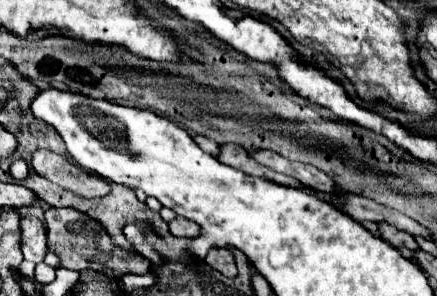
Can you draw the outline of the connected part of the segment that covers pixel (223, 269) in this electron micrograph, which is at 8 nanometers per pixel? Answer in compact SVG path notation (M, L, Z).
M211 248L205 262L215 268L217 272L221 272L223 276L229 276L229 278L235 278L237 276L237 266L235 266L235 258L225 252L223 248Z

